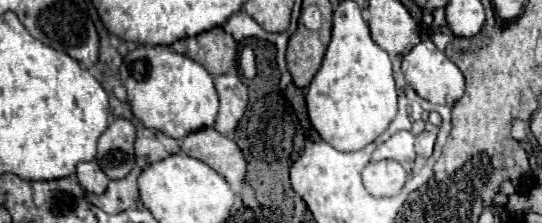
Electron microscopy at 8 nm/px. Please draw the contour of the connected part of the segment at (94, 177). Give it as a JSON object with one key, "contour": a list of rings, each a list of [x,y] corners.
{"contour":[[[90,160],[90,162],[80,162],[76,166],[76,176],[80,180],[80,184],[88,190],[88,192],[94,192],[94,194],[102,194],[108,186],[108,176],[98,168],[96,160]]]}

